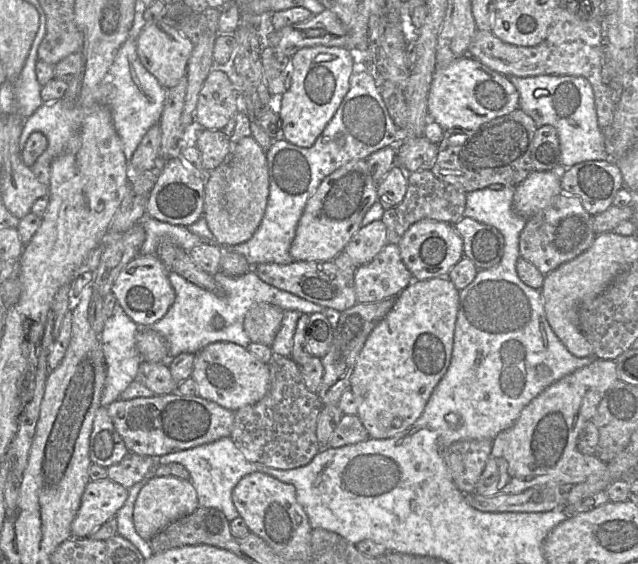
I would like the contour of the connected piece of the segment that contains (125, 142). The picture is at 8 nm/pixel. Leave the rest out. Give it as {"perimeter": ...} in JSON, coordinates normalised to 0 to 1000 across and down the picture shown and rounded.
{"perimeter":[[[202,60],[154,156],[155,181],[163,183],[174,200],[179,227],[190,246],[191,264],[201,287],[235,225],[249,218],[260,161],[262,156],[255,154],[219,110],[213,62]]]}

